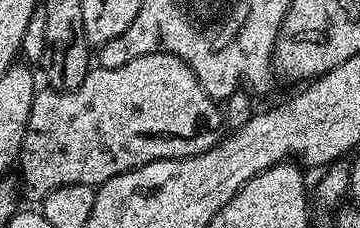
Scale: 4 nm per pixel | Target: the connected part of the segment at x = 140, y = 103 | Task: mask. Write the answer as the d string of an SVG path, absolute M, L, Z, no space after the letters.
M164 52L145 54L141 58L133 58L133 62L125 62L125 66L117 66L116 68L92 67L87 73L85 82L81 82L81 86L77 86L71 92L61 92L50 86L44 87L44 89L44 92L43 89L36 91L33 98L33 110L29 110L29 122L25 126L25 138L21 142L17 161L17 173L19 172L20 180L18 183L21 185L22 195L24 192L29 199L35 200L35 202L43 201L49 193L61 186L69 186L70 184L98 186L117 174L140 168L154 160L176 160L186 156L196 156L219 143L221 133L225 128L225 116L220 105L203 89L201 82L197 82L197 74L193 74L193 70L181 58Z

